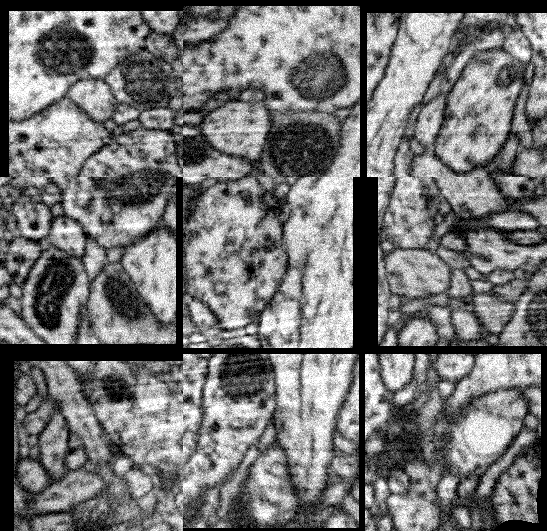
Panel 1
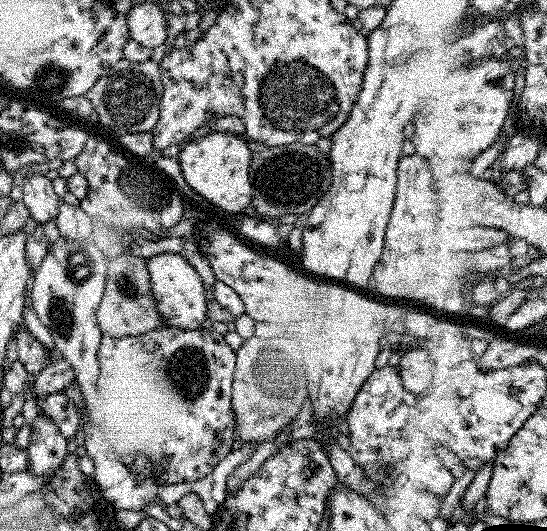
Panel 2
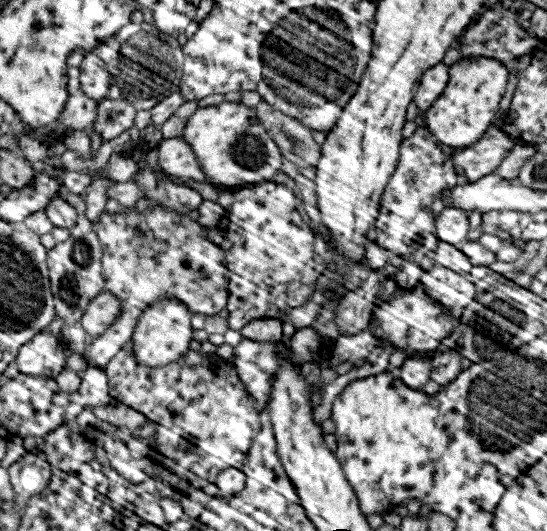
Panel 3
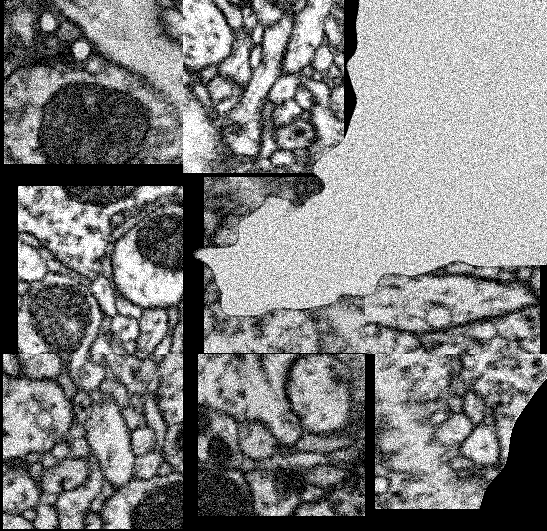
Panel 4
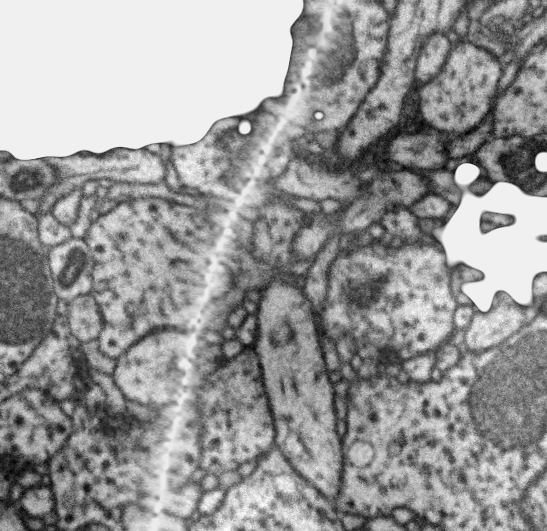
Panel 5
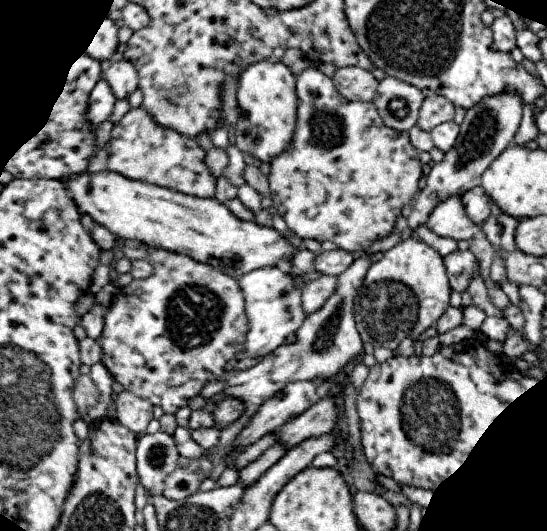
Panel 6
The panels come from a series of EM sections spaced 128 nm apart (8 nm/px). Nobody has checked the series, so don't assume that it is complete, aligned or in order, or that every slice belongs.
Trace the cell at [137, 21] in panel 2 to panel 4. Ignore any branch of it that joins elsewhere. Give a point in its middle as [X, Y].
[26, 262]

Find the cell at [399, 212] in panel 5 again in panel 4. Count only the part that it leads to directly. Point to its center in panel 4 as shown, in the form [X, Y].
[299, 135]

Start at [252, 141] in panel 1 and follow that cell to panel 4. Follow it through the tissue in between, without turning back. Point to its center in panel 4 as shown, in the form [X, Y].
[153, 264]

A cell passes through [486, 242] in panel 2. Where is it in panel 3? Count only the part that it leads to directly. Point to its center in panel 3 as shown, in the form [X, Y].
[452, 225]

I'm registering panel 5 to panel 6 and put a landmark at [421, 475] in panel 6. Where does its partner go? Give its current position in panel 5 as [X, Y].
[368, 17]

